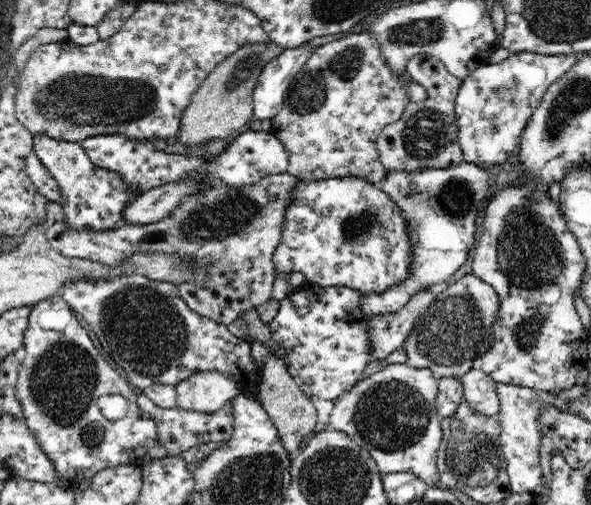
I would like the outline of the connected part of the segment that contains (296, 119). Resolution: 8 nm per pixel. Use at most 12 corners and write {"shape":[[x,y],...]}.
{"shape":[[369,32],[313,50],[271,133],[299,180],[387,172],[409,104]]}

